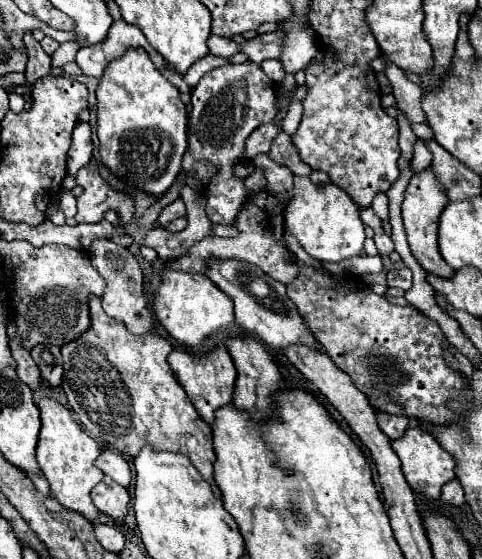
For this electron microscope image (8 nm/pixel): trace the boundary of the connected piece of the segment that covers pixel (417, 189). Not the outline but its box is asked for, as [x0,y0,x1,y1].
[403,169,455,279]

